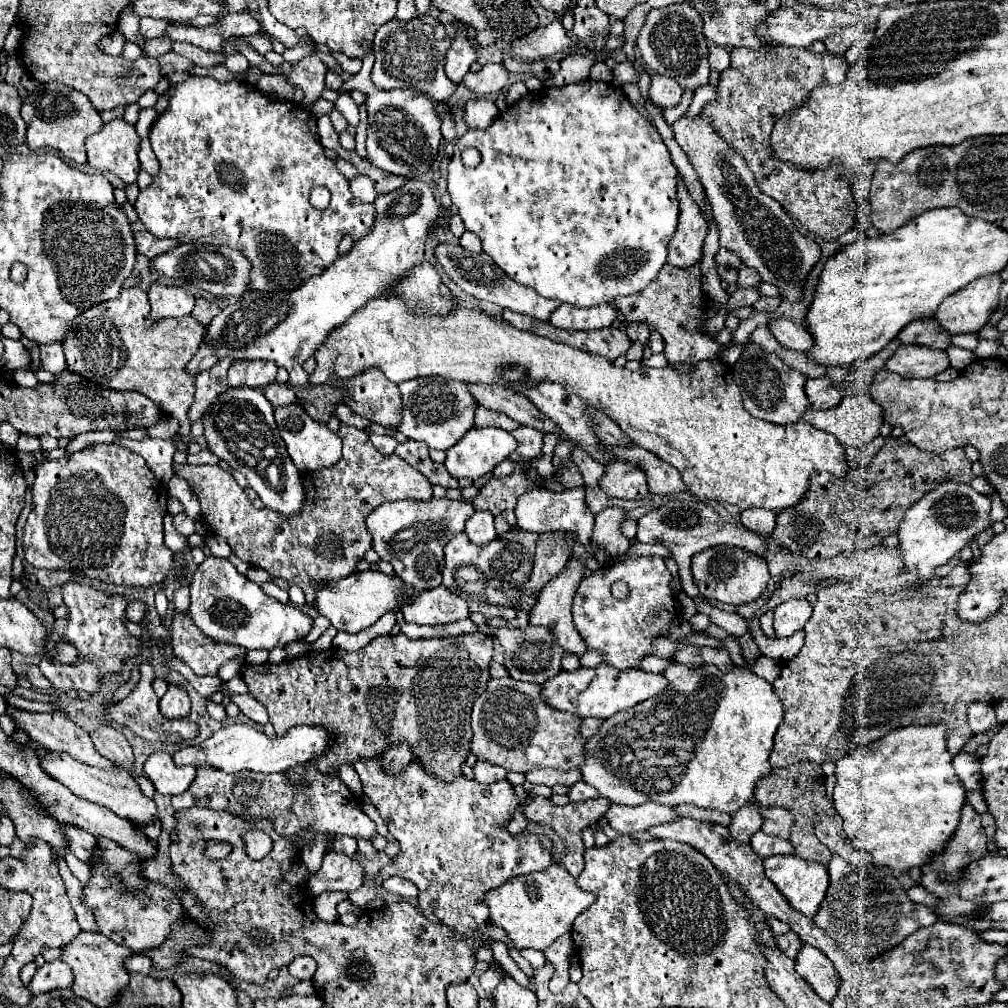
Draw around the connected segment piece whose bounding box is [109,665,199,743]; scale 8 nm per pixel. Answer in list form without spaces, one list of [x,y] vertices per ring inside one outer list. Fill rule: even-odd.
[[[141,665],[141,679],[137,683],[137,687],[117,705],[113,705],[109,709],[109,713],[113,715],[113,719],[117,719],[121,725],[125,725],[127,729],[131,729],[135,735],[147,739],[147,741],[163,741],[163,743],[183,743],[183,741],[191,741],[199,735],[199,727],[197,723],[193,723],[191,719],[181,719],[181,721],[169,721],[165,717],[161,717],[159,713],[159,697],[153,693],[151,681],[153,681],[153,667],[151,665]]]

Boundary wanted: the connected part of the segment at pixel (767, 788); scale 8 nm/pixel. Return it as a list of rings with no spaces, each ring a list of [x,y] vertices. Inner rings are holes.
[[[801,763],[801,765],[791,765],[789,769],[775,769],[773,777],[765,777],[761,785],[757,785],[755,801],[761,805],[771,805],[771,807],[783,807],[789,809],[795,815],[795,825],[791,829],[791,845],[793,845],[793,855],[805,861],[819,861],[827,865],[827,861],[833,857],[833,853],[815,837],[815,825],[819,821],[819,815],[837,815],[833,801],[825,793],[825,775],[821,771],[821,765],[817,763]]]

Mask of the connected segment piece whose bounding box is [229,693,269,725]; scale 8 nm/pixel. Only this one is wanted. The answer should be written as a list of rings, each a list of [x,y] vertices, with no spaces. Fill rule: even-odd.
[[[245,693],[245,695],[229,695],[229,699],[241,709],[241,713],[245,715],[245,717],[249,717],[251,721],[255,721],[255,723],[259,723],[259,725],[267,725],[269,723],[269,715],[267,715],[267,709],[259,703],[259,701],[255,701],[249,693]]]

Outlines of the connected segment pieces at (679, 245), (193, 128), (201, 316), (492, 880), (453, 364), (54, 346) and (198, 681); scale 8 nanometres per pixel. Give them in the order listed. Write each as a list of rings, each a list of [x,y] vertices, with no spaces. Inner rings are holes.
[[[679,177],[679,199],[681,199],[681,221],[677,227],[677,237],[669,243],[667,263],[689,269],[697,265],[703,257],[703,241],[707,237],[707,221],[701,217],[697,203],[685,189],[685,183]]]
[[[191,77],[183,83],[175,83],[169,85],[169,89],[165,91],[165,95],[169,95],[169,105],[165,107],[165,111],[161,111],[149,131],[149,141],[151,141],[151,149],[155,151],[159,163],[161,163],[161,171],[159,175],[151,181],[151,185],[147,189],[143,189],[137,197],[137,201],[133,203],[139,221],[147,227],[149,233],[153,233],[159,239],[175,239],[177,243],[191,243],[191,241],[201,241],[201,243],[213,243],[213,245],[229,245],[241,253],[245,253],[245,257],[251,261],[251,275],[249,275],[249,289],[253,293],[269,293],[269,291],[293,291],[297,287],[301,287],[307,279],[323,273],[329,265],[333,265],[333,261],[339,257],[339,243],[345,235],[349,235],[353,241],[359,241],[361,237],[369,235],[375,223],[375,205],[373,203],[363,203],[359,199],[353,197],[351,189],[349,189],[349,179],[343,177],[335,165],[333,159],[325,157],[325,149],[319,141],[319,133],[317,133],[317,117],[311,113],[309,107],[303,107],[295,101],[271,101],[267,95],[263,95],[253,83],[247,81],[231,81],[231,83],[219,83],[215,79],[209,77]],[[313,187],[327,187],[331,191],[331,203],[327,209],[319,211],[309,203],[309,191]]]
[[[197,299],[195,309],[191,311],[193,319],[197,319],[203,327],[209,325],[209,319],[213,319],[219,313],[219,307],[213,301],[205,301],[205,299]]]
[[[381,757],[373,761],[355,761],[355,771],[363,783],[363,793],[377,807],[389,833],[401,843],[401,853],[391,865],[383,867],[377,883],[391,875],[399,875],[419,889],[419,907],[425,913],[435,915],[447,925],[455,937],[473,937],[491,947],[497,963],[521,985],[527,987],[529,979],[519,965],[509,957],[509,947],[503,941],[485,939],[481,927],[489,919],[489,909],[483,905],[485,893],[503,885],[507,879],[543,871],[551,859],[551,841],[545,835],[533,835],[529,831],[511,835],[507,825],[517,807],[517,795],[509,781],[497,781],[481,785],[467,777],[457,777],[453,783],[441,783],[427,773],[415,761],[401,777],[389,777],[381,773]]]
[[[385,297],[369,301],[359,311],[355,311],[343,325],[335,327],[315,351],[315,359],[317,367],[309,377],[313,385],[325,383],[329,381],[329,377],[349,379],[371,367],[381,369],[383,375],[393,383],[415,377],[439,375],[457,381],[501,385],[501,381],[493,381],[493,369],[497,369],[497,365],[505,365],[505,361],[521,361],[521,365],[529,369],[529,377],[533,377],[533,381],[547,379],[565,385],[567,393],[581,395],[581,399],[587,401],[591,407],[601,409],[601,413],[611,417],[625,431],[625,435],[631,437],[635,445],[651,451],[653,455],[681,471],[687,491],[701,501],[731,503],[739,509],[763,507],[779,513],[801,501],[801,497],[809,489],[809,475],[813,471],[827,471],[835,477],[845,477],[849,473],[845,449],[831,433],[819,431],[803,421],[783,427],[751,417],[745,411],[739,387],[731,379],[731,371],[723,361],[701,361],[697,363],[697,369],[693,373],[685,375],[675,373],[671,367],[641,367],[637,371],[629,371],[625,367],[615,367],[611,361],[599,359],[597,355],[579,351],[563,343],[555,343],[529,331],[519,331],[509,323],[503,325],[491,315],[483,315],[473,309],[457,307],[449,317],[425,317],[409,313],[403,301]]]
[[[47,343],[41,345],[41,367],[53,375],[59,375],[65,371],[65,353],[61,343]]]
[[[167,659],[167,665],[169,665],[171,669],[175,669],[175,671],[179,671],[179,673],[193,685],[193,689],[195,689],[199,695],[203,695],[205,699],[209,699],[213,693],[219,693],[221,687],[223,687],[223,679],[219,679],[217,675],[215,675],[215,677],[199,677],[199,675],[195,675],[185,663],[181,663],[179,659]]]

